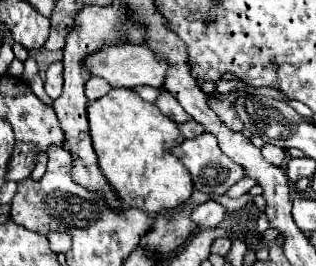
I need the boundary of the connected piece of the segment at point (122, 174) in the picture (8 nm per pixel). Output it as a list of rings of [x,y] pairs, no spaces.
[[[112,89],[106,97],[94,101],[88,105],[88,119],[90,119],[90,135],[92,145],[98,157],[98,167],[102,169],[104,177],[112,185],[112,189],[118,193],[118,197],[130,205],[138,207],[140,211],[146,211],[150,217],[156,217],[160,211],[170,211],[182,203],[186,203],[192,197],[192,179],[182,161],[174,155],[170,155],[170,147],[184,141],[178,125],[170,121],[166,115],[154,107],[154,103],[142,101],[132,89]]]

